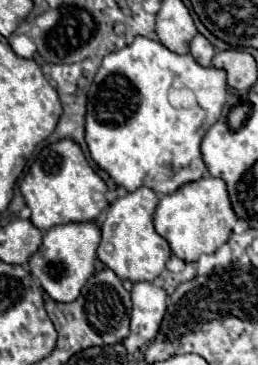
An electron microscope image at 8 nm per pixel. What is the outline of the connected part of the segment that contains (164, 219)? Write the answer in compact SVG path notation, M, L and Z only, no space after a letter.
M201 177L199 181L183 185L173 195L163 195L153 215L155 231L167 239L173 255L185 263L215 253L223 243L227 243L235 223L237 217L231 209L225 181L215 177Z

